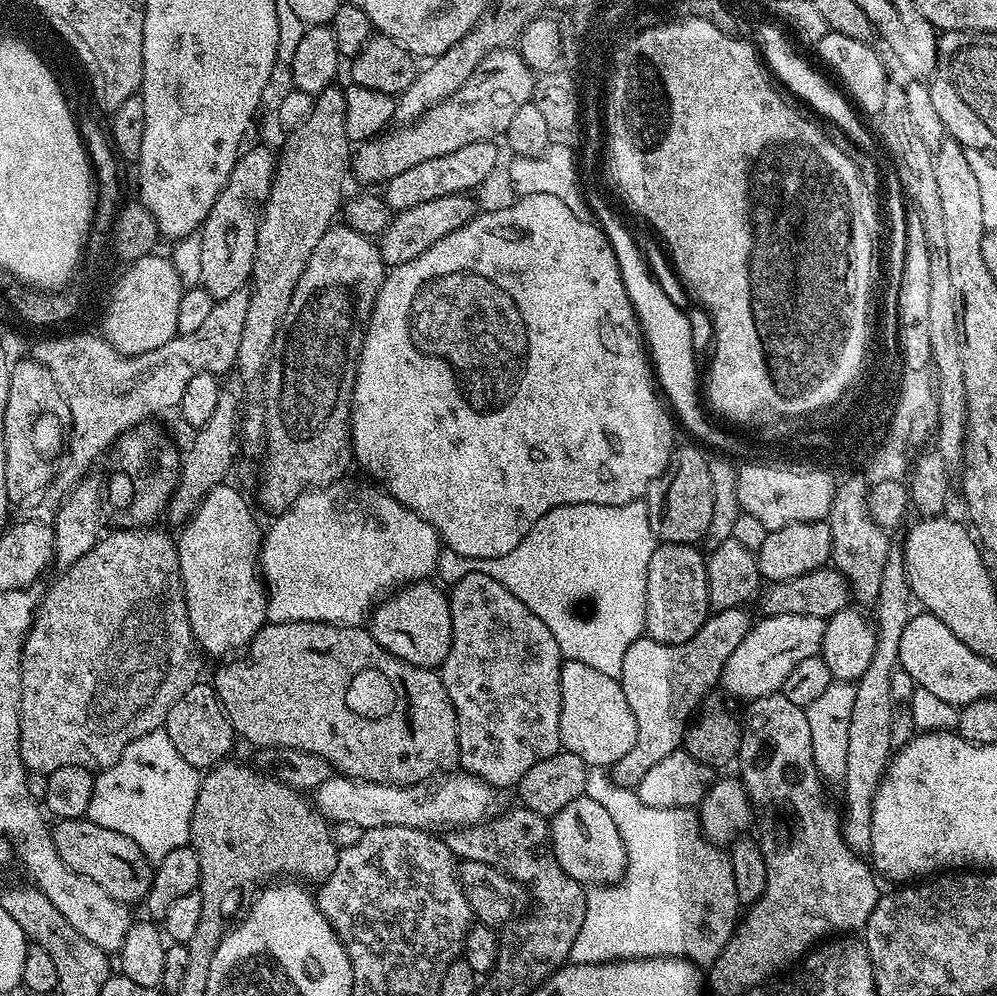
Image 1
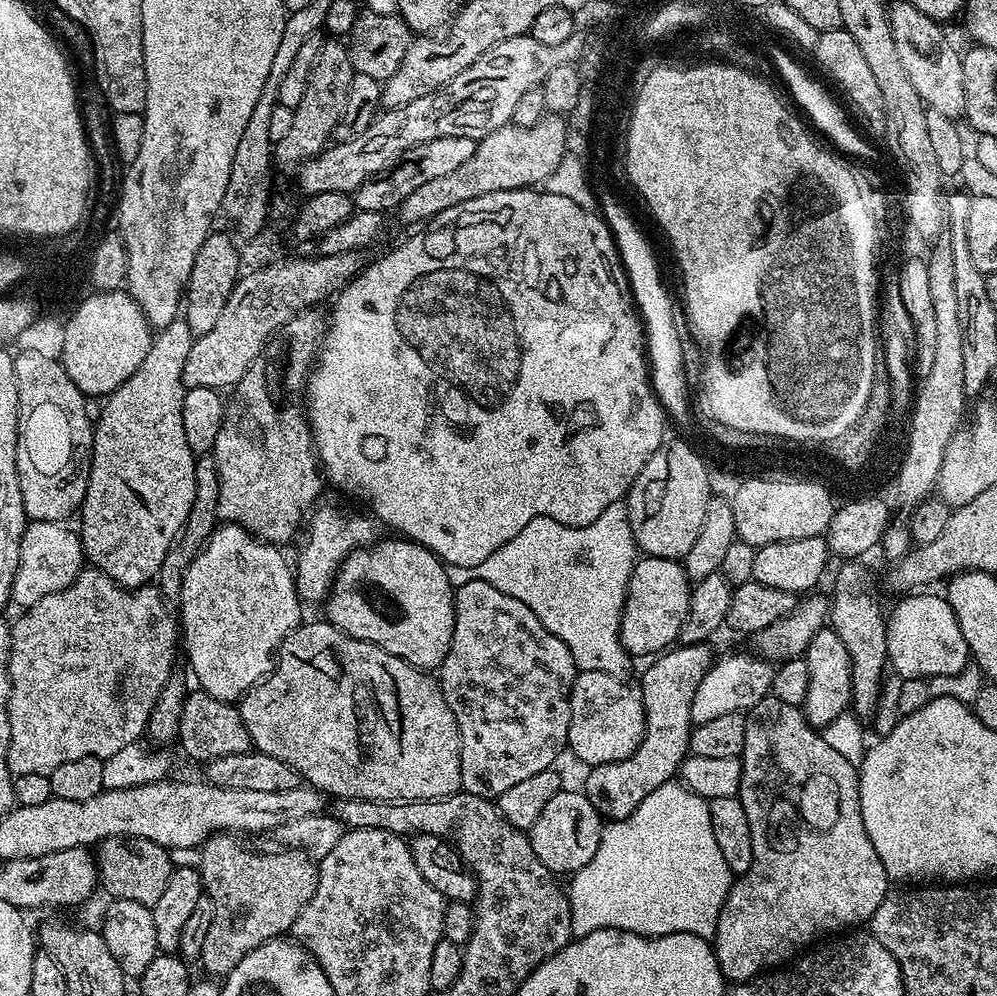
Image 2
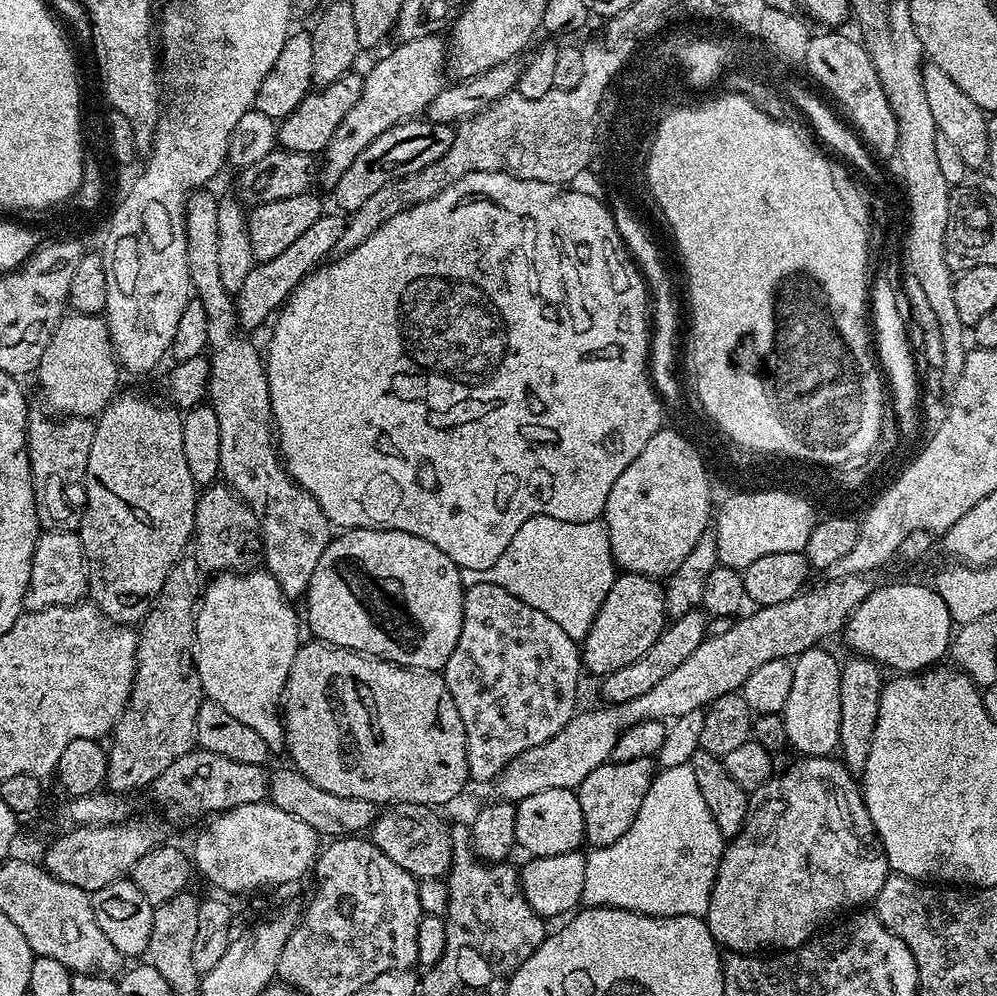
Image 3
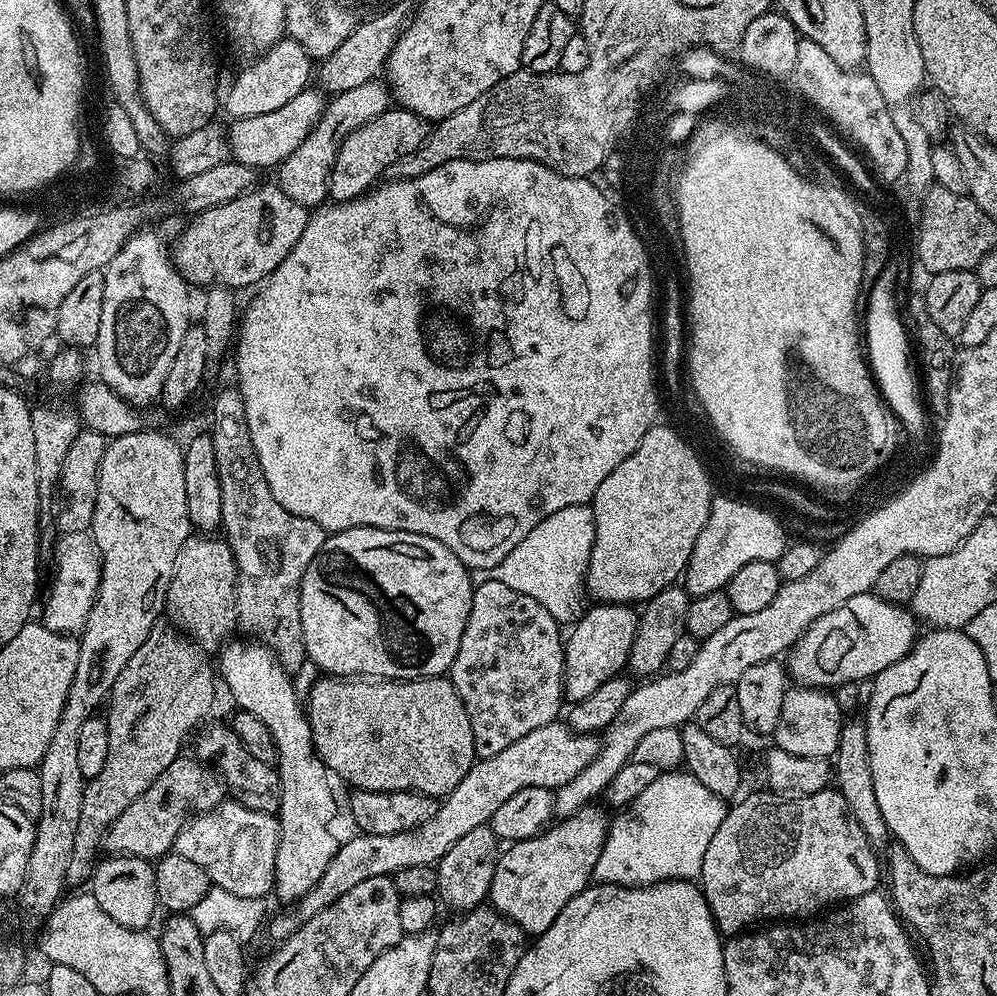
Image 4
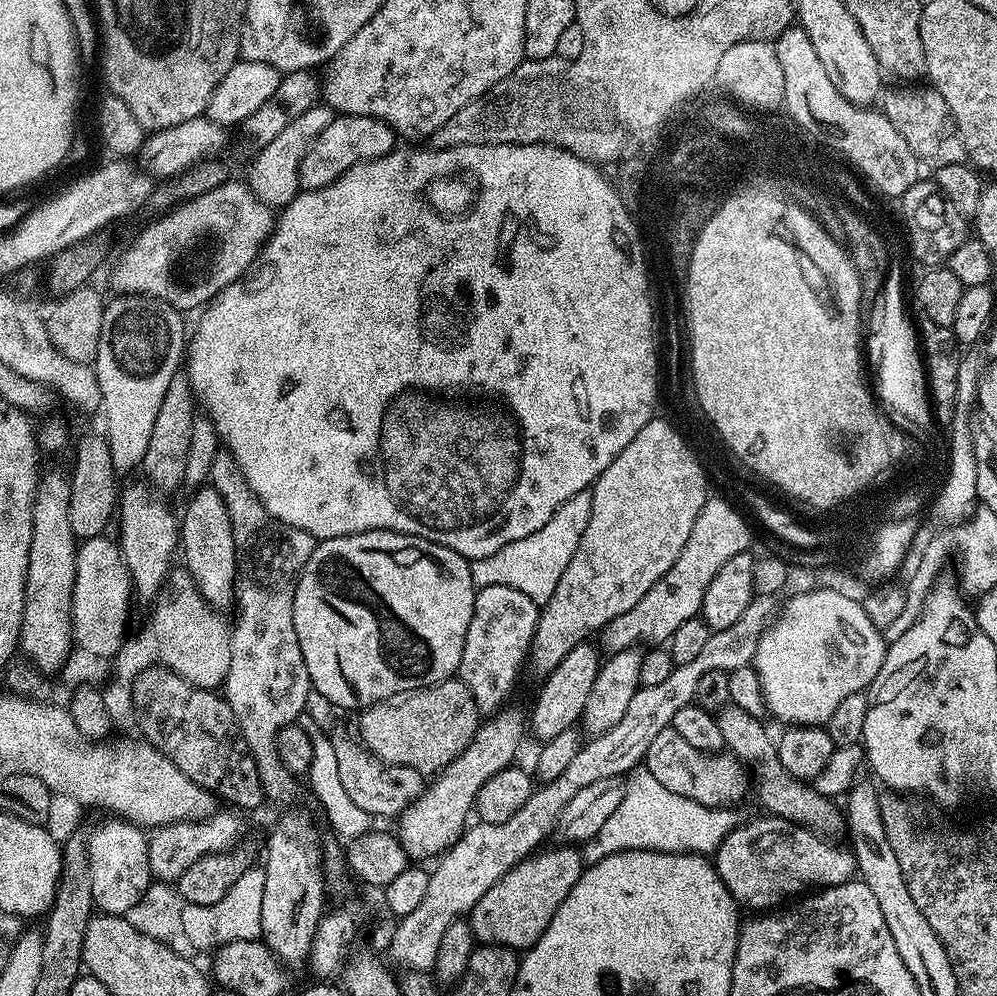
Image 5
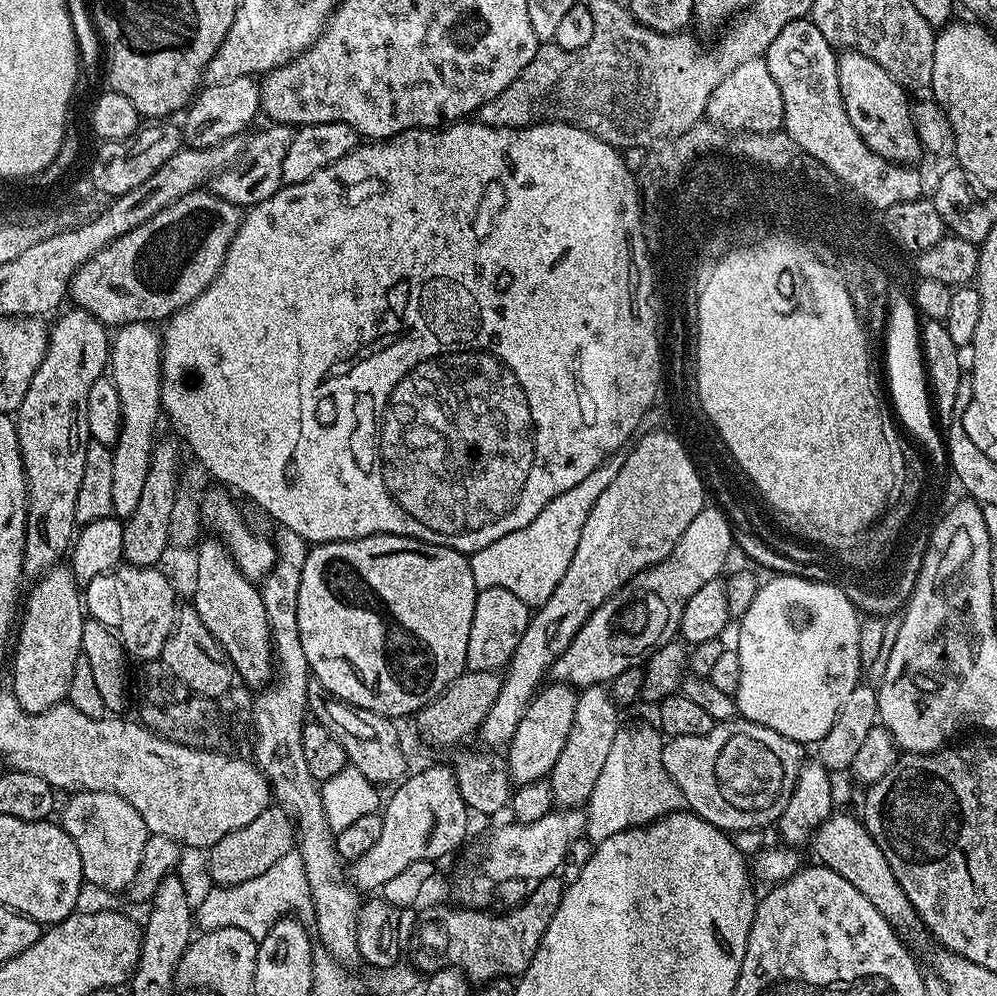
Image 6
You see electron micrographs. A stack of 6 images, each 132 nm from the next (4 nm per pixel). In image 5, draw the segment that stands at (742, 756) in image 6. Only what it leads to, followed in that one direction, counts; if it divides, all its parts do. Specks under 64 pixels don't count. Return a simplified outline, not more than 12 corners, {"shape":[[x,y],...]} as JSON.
{"shape":[[670,726],[642,764],[666,790],[739,805],[750,776],[727,750],[694,750]]}

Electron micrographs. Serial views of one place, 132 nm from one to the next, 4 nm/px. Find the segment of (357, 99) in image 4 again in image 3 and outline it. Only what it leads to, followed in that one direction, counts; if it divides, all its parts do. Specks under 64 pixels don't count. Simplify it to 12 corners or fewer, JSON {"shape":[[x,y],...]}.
{"shape":[[439,35],[397,43],[330,138],[319,183],[444,87]]}

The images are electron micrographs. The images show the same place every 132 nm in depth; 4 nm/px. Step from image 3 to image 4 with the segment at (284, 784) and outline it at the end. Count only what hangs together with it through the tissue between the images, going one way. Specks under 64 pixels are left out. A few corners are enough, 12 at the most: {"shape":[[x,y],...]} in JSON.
{"shape":[[227,723],[201,727],[195,759],[227,795],[279,813],[280,773],[258,762]]}

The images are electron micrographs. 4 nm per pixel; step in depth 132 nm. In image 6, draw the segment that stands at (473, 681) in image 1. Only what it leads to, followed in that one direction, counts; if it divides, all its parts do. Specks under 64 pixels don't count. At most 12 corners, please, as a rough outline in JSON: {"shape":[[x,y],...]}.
{"shape":[[505,588],[474,602],[467,671],[511,660],[530,609]]}

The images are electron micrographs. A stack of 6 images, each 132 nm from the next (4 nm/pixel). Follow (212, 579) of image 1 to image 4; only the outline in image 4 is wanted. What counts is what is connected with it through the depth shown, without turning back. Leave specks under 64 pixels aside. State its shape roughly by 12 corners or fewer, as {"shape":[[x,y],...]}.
{"shape":[[259,642],[219,649],[236,708],[266,722],[280,773],[274,896],[326,874],[336,796],[289,669]]}

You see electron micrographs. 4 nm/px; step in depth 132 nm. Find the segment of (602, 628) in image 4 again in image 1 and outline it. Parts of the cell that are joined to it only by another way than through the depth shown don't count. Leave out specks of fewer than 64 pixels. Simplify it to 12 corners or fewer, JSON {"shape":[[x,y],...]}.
{"shape":[[657,543],[644,631],[690,642],[708,620],[708,562]]}

